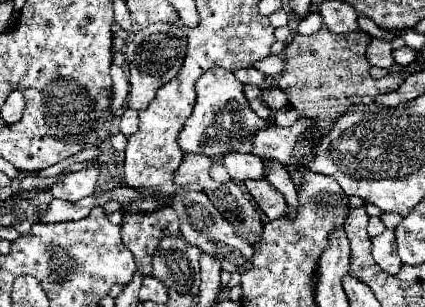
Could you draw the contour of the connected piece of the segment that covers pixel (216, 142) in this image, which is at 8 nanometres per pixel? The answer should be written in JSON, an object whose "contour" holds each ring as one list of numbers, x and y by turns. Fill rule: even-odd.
{"contour":[[211,68,197,80,197,102,185,128,179,134,179,146,183,152,207,154,209,158,221,158,227,152,251,152,251,138,259,128,273,122,261,120,247,104,243,84,223,68]]}

